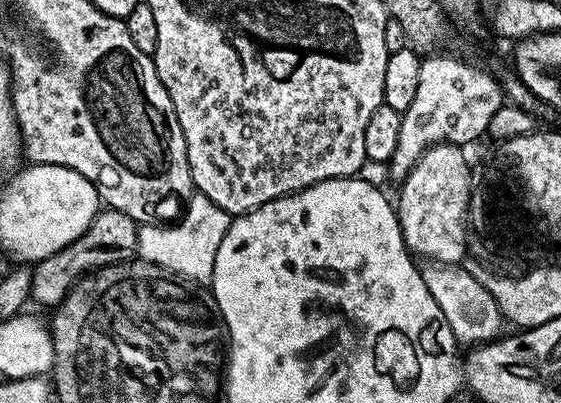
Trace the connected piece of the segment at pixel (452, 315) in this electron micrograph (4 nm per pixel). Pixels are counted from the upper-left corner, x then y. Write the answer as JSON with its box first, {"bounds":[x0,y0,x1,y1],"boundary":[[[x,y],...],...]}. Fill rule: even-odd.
{"bounds":[421,264,504,346],"boundary":[[[426,264],[421,267],[423,282],[431,297],[442,310],[447,324],[454,330],[457,343],[462,346],[479,346],[491,343],[501,335],[504,319],[494,296],[471,271],[467,272],[459,265]]]}

